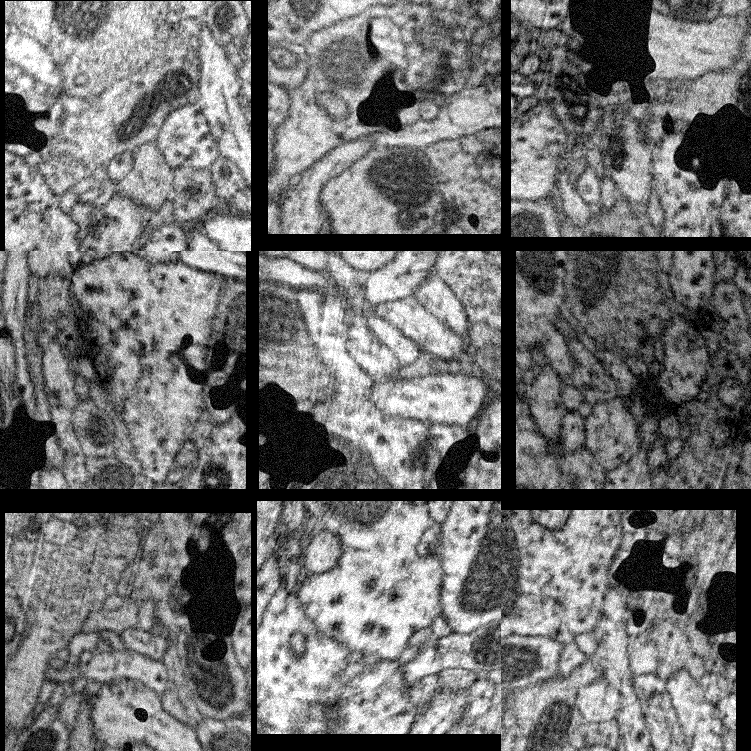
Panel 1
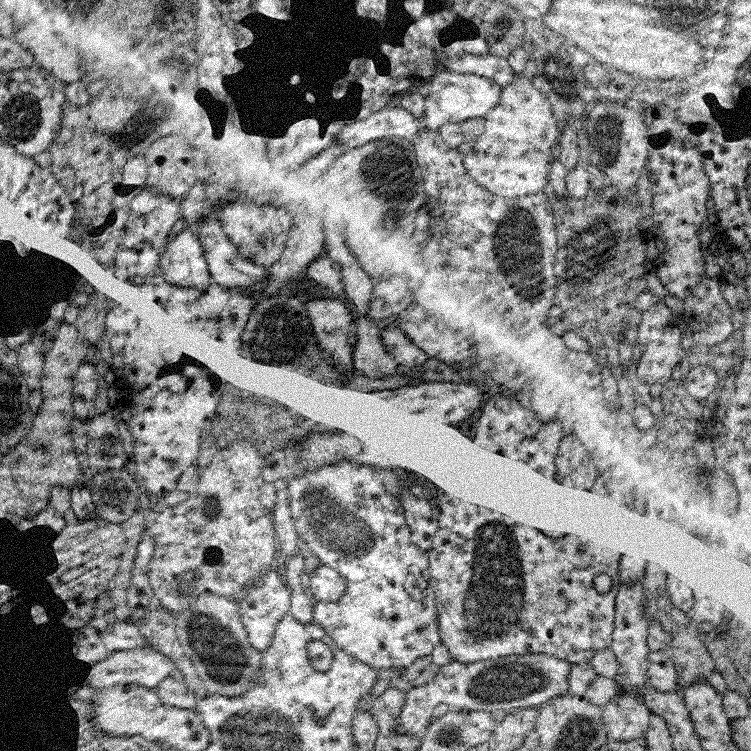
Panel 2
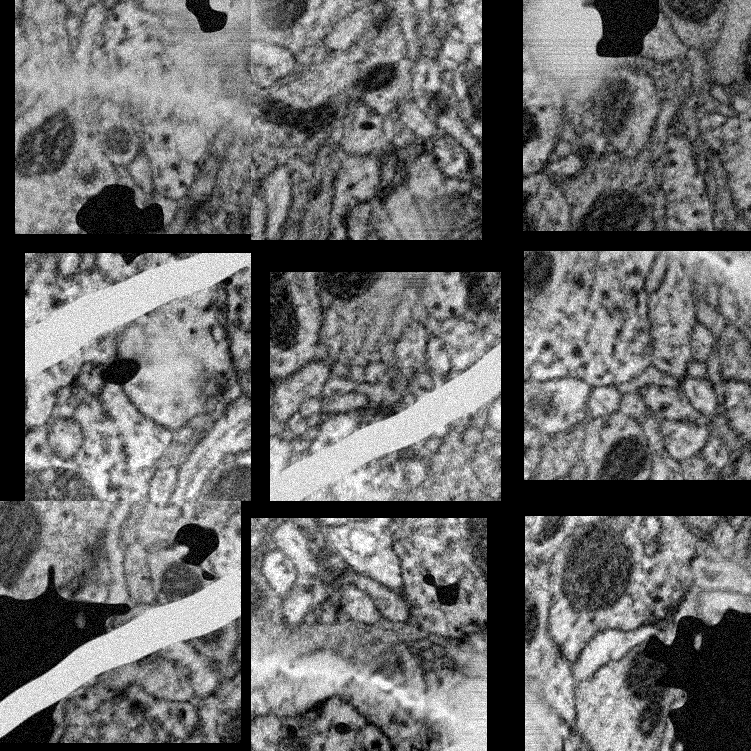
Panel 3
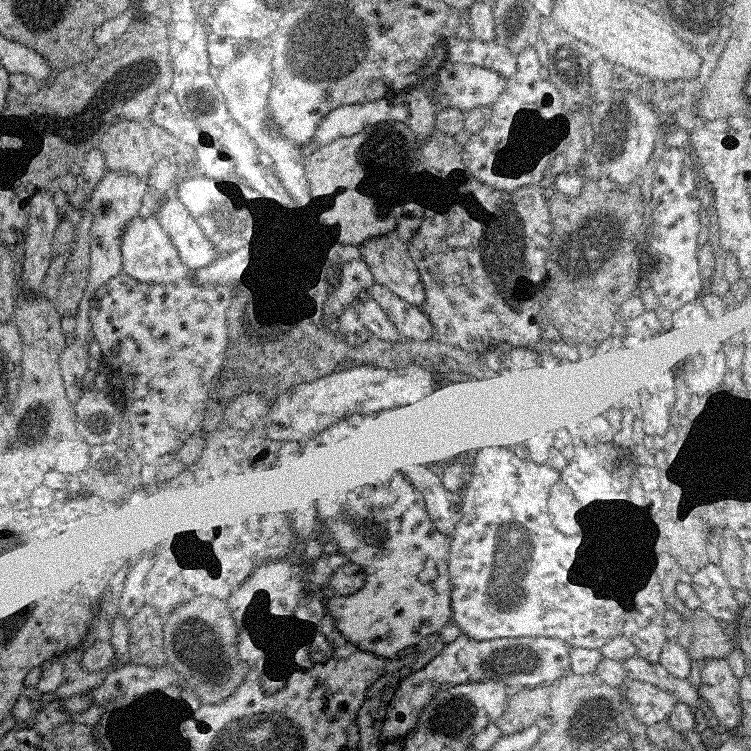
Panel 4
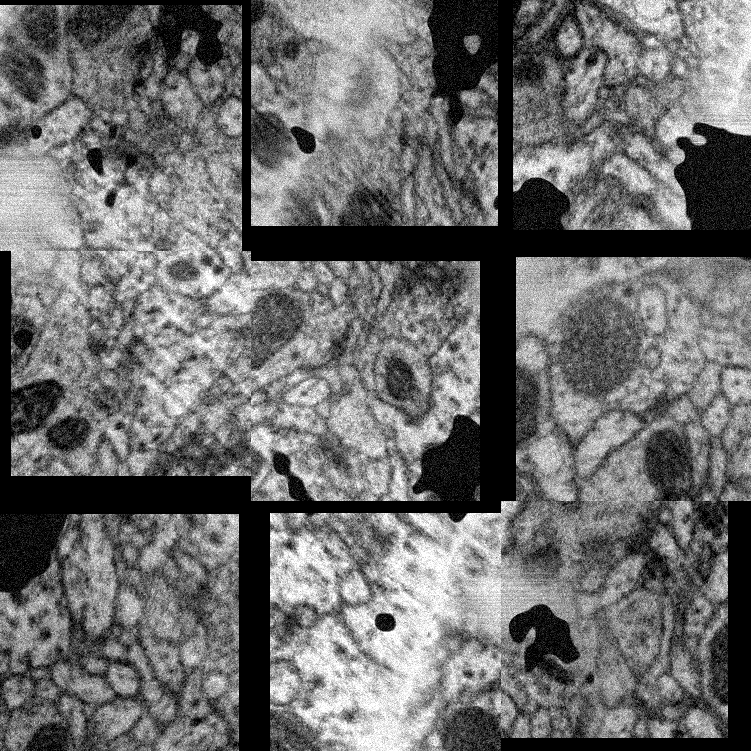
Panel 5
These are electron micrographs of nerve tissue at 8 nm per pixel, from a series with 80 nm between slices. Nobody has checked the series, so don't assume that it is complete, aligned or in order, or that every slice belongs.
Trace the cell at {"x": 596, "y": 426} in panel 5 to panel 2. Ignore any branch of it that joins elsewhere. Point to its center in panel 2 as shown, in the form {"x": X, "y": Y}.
{"x": 396, "y": 122}

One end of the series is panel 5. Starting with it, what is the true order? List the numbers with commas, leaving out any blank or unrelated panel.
5, 3, 4, 2, 1

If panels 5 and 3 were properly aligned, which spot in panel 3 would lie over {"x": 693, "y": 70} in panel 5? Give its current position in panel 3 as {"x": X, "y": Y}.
{"x": 405, "y": 612}

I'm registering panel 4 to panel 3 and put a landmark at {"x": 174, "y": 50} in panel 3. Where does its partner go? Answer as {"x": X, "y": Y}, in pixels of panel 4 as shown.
{"x": 173, "y": 327}

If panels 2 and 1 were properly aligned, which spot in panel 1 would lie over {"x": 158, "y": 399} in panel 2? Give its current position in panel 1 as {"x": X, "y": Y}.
{"x": 141, "y": 373}

